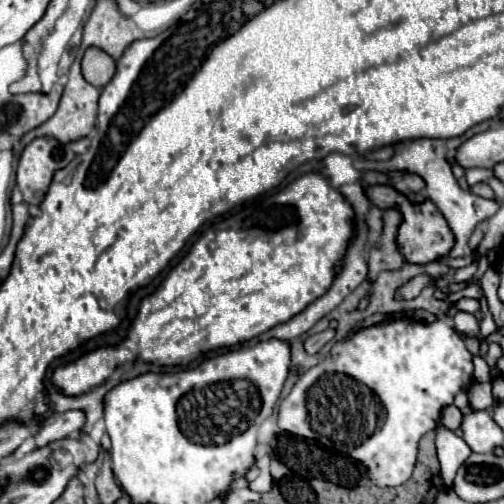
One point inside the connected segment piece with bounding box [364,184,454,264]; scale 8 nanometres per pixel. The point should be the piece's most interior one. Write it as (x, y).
(424, 235)

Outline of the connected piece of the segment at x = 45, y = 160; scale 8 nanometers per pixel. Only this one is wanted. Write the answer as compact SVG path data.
M34 138L20 154L18 160L18 170L16 170L16 180L18 180L18 188L24 196L26 204L40 204L48 192L48 186L52 182L52 176L58 168L66 166L70 160L74 158L74 152L68 150L64 144L56 142L54 138Z

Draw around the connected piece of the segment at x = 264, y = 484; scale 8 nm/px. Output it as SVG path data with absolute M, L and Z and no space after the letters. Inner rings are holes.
M266 470L260 472L256 480L248 482L248 488L254 490L254 492L268 492L270 486L272 486L272 476L270 476L270 472L266 472Z

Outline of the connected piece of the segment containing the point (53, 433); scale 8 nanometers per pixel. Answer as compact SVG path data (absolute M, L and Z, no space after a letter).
M70 410L70 412L58 414L52 420L48 420L42 426L42 430L36 434L36 438L34 438L36 446L42 448L42 446L46 446L50 442L76 436L80 432L82 424L84 424L84 412L80 412L80 410Z

